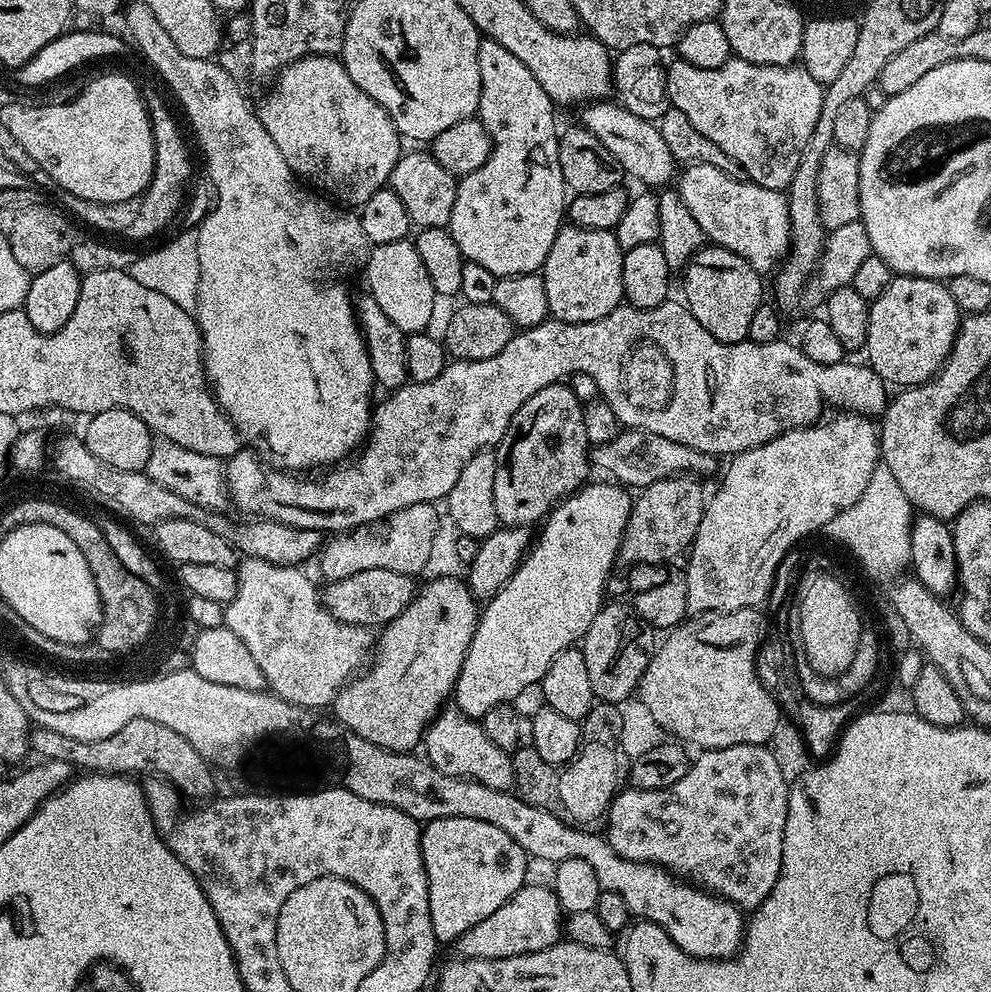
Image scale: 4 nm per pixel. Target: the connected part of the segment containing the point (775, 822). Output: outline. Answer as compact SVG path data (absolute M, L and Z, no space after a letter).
M762 744L709 748L701 751L699 755L697 760L695 757L691 761L688 773L678 778L674 786L666 786L662 790L642 790L628 786L617 792L612 798L612 805L608 808L606 817L608 845L618 854L622 854L622 858L643 864L658 864L661 868L667 868L669 872L703 888L705 892L710 892L713 896L721 896L722 899L735 904L741 910L755 910L768 897L770 890L774 890L774 882L778 882L778 874L782 870L782 842L786 830L789 781L785 780L782 769L778 766L775 751Z

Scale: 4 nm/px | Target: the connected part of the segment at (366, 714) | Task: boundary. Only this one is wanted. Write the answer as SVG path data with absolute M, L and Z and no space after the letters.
M438 576L428 582L425 588L423 585L417 591L415 598L406 606L406 610L402 610L402 614L398 614L398 618L379 629L370 656L370 667L349 680L330 705L331 711L336 711L337 718L348 727L351 735L391 752L411 753L415 749L412 747L415 744L417 747L423 741L429 724L445 707L444 699L447 696L449 699L456 691L456 679L476 629L478 600L463 579Z

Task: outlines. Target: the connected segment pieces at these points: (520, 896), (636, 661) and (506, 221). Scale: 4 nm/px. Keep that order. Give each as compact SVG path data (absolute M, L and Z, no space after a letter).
M525 883L508 899L498 906L490 918L482 918L478 926L470 926L466 934L459 936L454 942L459 955L466 960L497 960L498 958L514 958L522 954L530 954L538 950L546 950L550 946L561 943L564 932L566 913L560 907L558 898L547 883Z
M605 603L594 622L590 622L590 630L586 630L582 641L586 671L590 673L590 686L594 686L597 701L620 706L623 700L631 696L633 699L639 689L642 674L646 674L646 666L650 666L652 654L657 647L657 629L651 628L636 613L631 603Z
M487 38L481 39L478 50L478 74L482 74L482 94L480 95L478 119L482 122L484 129L488 131L488 137L492 139L492 149L486 162L482 162L482 166L478 166L478 170L459 177L454 194L454 210L450 210L448 233L454 238L454 242L458 242L458 250L464 255L465 260L478 262L478 266L486 266L486 270L490 270L490 274L494 274L498 278L530 274L531 272L539 273L546 262L546 254L550 254L550 246L554 246L554 238L558 238L560 229L566 220L566 189L562 178L562 166L558 162L558 146L560 145L558 127L556 128L558 108L548 97L546 90L542 90L542 86L538 86L538 78L534 78L534 74L530 74L528 67L518 58L514 58L514 54L510 54L510 50L506 50L506 46L498 46L498 42Z

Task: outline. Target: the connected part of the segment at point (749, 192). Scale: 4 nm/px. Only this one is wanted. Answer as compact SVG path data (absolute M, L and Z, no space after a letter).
M705 164L687 165L679 173L678 184L679 180L680 197L715 247L738 254L738 258L761 274L775 273L783 264L792 244L790 206L783 191L763 188L749 179L735 180L730 174L722 174L722 170Z

